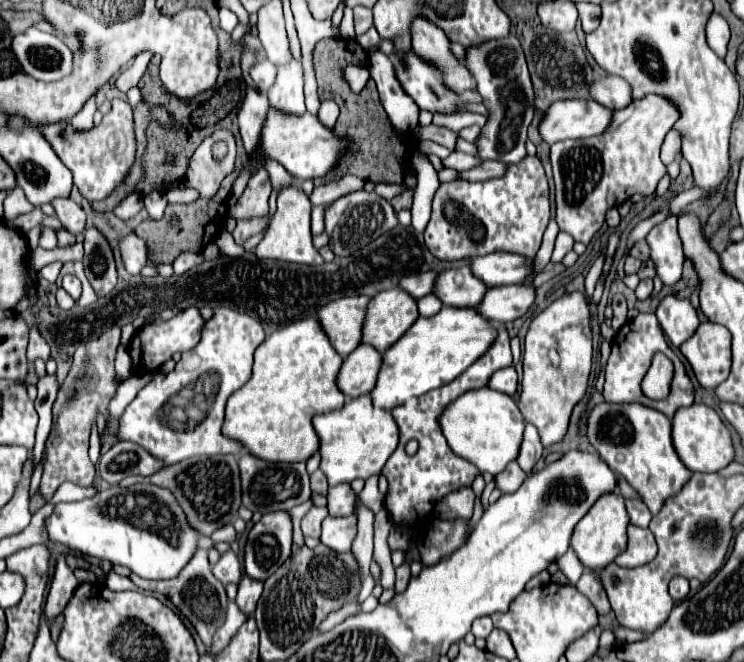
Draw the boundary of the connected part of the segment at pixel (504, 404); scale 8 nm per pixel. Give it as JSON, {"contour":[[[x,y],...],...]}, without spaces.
{"contour":[[[487,386],[469,390],[447,404],[437,422],[451,450],[475,464],[479,472],[491,472],[493,476],[497,476],[511,460],[517,458],[517,448],[521,444],[523,432],[523,416],[517,408],[517,402],[503,392],[491,390]]]}

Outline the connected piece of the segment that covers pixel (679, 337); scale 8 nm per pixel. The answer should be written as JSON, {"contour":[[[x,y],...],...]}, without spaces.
{"contour":[[[667,296],[659,304],[657,320],[659,320],[665,336],[677,348],[685,340],[689,340],[699,326],[699,318],[697,318],[697,312],[691,306],[691,302],[687,298],[677,298],[677,296]]]}

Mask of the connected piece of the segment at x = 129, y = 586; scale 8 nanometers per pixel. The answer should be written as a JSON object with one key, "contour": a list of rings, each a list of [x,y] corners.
{"contour":[[[111,572],[111,574],[107,576],[105,586],[107,586],[109,590],[139,590],[127,576],[119,576],[119,574],[115,574],[115,572]]]}

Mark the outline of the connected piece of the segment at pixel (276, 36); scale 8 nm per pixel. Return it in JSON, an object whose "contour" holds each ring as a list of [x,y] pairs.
{"contour":[[[267,2],[257,12],[257,30],[261,46],[273,64],[285,64],[289,60],[289,40],[285,32],[285,20],[281,2]]]}

